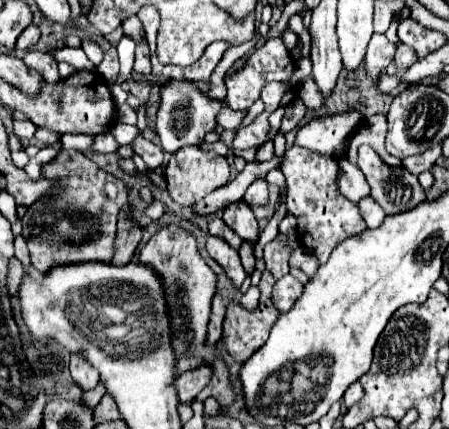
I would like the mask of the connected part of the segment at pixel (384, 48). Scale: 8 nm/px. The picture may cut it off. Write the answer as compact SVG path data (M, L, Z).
M375 33L367 45L367 55L365 55L367 73L373 83L379 79L379 71L393 61L393 55L395 55L395 45L385 35Z

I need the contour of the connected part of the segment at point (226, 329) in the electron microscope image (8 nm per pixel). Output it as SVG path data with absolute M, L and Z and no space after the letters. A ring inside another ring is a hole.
M265 269L263 275L261 275L261 281L259 281L261 299L259 299L257 309L249 311L249 309L241 307L237 301L231 301L227 305L227 315L225 315L225 321L223 321L223 345L225 345L227 353L233 357L233 361L237 361L237 363L245 363L261 345L265 345L265 341L269 339L269 331L271 331L273 323L281 315L271 303L273 285L275 285L275 277Z

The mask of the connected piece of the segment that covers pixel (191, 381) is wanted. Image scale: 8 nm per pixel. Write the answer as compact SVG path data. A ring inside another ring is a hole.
M203 363L201 367L195 367L191 371L185 371L177 377L177 391L181 403L191 403L191 399L197 397L197 393L211 381L213 367L209 363Z

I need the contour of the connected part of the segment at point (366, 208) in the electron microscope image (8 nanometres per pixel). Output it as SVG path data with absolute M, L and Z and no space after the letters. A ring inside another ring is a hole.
M363 197L359 201L359 207L361 207L361 215L363 215L363 219L365 219L365 223L367 223L369 229L379 227L381 221L385 219L385 211L381 209L379 203L375 203L373 197Z

